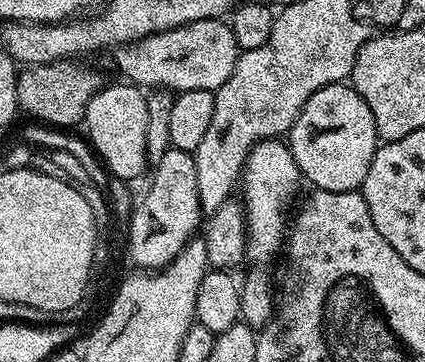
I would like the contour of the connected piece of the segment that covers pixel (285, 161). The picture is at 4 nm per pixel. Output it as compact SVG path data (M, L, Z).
M281 138L262 139L254 144L240 176L241 190L246 190L246 258L247 264L266 267L274 259L274 254L284 247L284 236L288 231L286 210L298 191L298 183L303 182L302 170L296 165L289 146Z

